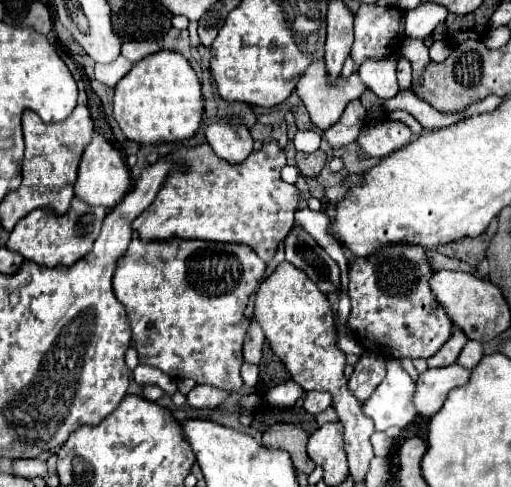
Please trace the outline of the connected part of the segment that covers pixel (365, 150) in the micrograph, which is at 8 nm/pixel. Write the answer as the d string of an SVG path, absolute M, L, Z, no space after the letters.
M383 121L379 125L365 127L357 137L359 159L385 157L411 141L411 129L401 121Z

